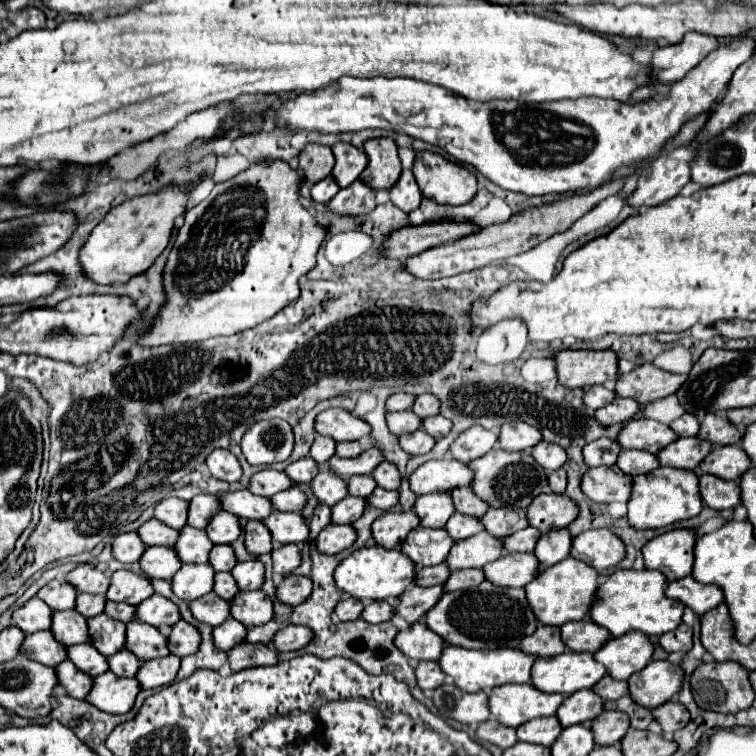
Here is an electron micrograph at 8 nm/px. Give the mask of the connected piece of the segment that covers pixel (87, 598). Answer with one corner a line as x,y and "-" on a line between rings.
79,594
75,608
77,608
85,618
93,618
93,616
97,616
97,614
103,614
105,604
107,604
107,596

